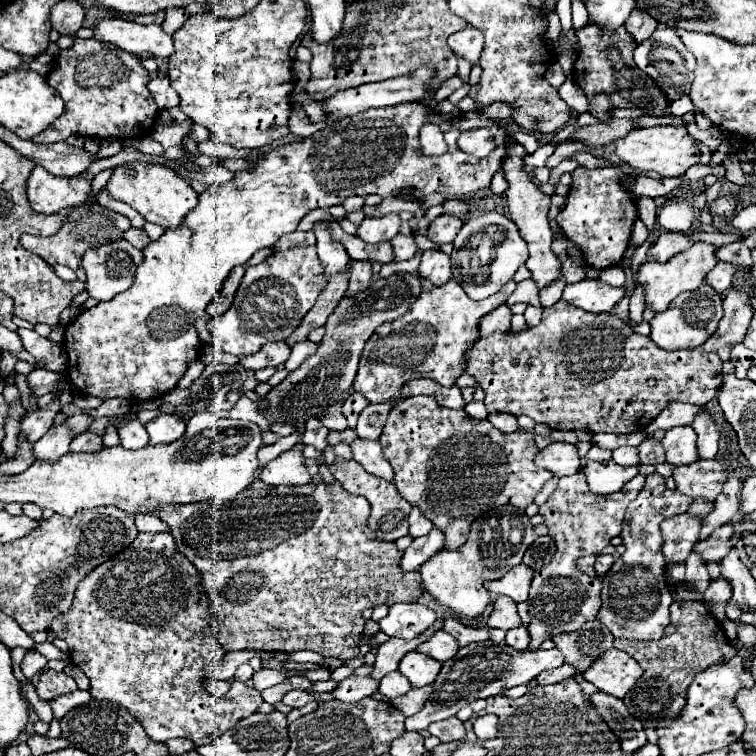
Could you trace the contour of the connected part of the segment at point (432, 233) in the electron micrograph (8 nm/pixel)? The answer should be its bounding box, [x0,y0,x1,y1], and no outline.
[428,216,464,244]

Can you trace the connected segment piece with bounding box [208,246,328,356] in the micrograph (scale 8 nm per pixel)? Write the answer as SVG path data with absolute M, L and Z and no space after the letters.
M314 246L310 248L292 248L286 252L274 252L270 258L266 258L258 266L250 266L242 278L242 284L236 292L236 298L232 306L222 314L208 322L208 330L214 336L214 342L218 348L222 348L228 354L234 356L248 356L256 354L258 348L262 348L268 342L274 340L286 340L302 322L306 312L314 306L320 292L326 287L328 280L324 276L323 268Z

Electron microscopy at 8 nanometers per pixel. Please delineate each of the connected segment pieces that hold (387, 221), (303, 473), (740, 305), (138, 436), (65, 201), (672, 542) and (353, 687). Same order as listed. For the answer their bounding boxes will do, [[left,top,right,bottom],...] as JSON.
[[356,214,400,244],[260,442,312,486],[702,288,754,352],[118,420,148,450],[28,166,90,214],[662,514,700,564],[332,676,380,704]]

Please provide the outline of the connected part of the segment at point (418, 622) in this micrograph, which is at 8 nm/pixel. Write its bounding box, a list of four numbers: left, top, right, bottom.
[378,602,436,640]

